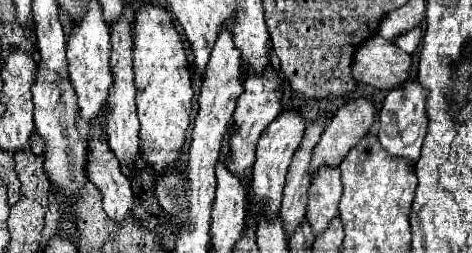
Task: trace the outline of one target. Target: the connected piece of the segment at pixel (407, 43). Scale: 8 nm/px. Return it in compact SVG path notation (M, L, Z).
M420 27L414 29L414 33L406 33L406 37L398 37L398 41L394 41L402 51L406 53L414 53L414 49L418 47L418 41L420 41Z

